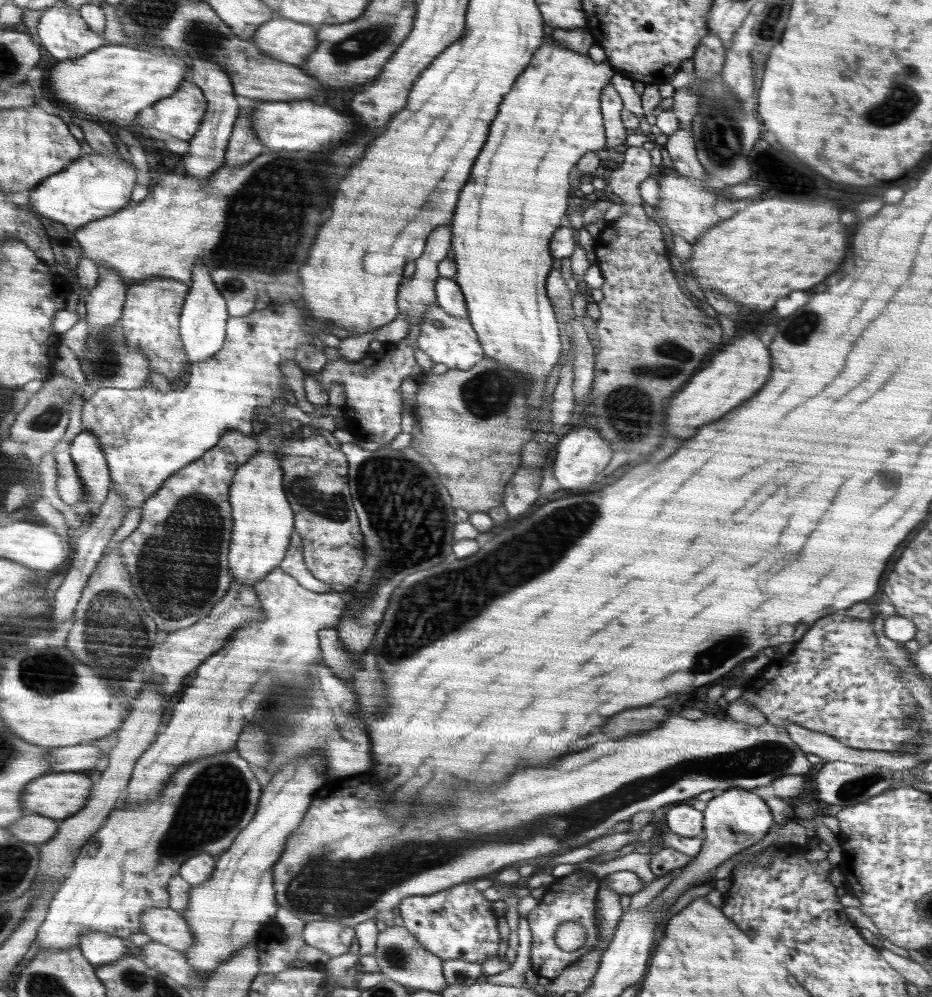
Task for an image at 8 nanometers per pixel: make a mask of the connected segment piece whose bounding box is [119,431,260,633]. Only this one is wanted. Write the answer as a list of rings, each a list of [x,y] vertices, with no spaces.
[[[232,431],[224,435],[214,448],[204,453],[198,461],[192,461],[186,468],[180,469],[178,473],[175,473],[174,476],[164,481],[164,484],[159,488],[158,492],[154,493],[150,498],[147,498],[141,506],[141,522],[136,527],[136,530],[130,536],[127,536],[119,545],[127,570],[131,573],[133,589],[143,605],[143,610],[158,625],[158,630],[166,630],[168,633],[176,632],[177,630],[195,625],[198,621],[202,621],[203,618],[209,615],[211,609],[226,596],[227,590],[234,584],[233,574],[230,572],[230,554],[228,554],[228,548],[231,546],[230,536],[234,529],[234,516],[231,514],[230,501],[231,485],[234,484],[235,473],[238,472],[239,466],[250,461],[259,450],[260,446],[256,444],[256,440],[252,440],[252,436],[242,434],[238,431]]]

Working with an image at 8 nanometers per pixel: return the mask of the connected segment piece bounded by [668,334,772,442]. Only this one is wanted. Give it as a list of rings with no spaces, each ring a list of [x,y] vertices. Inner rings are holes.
[[[754,334],[736,338],[710,360],[710,366],[706,370],[700,370],[700,374],[696,374],[696,378],[692,378],[692,382],[688,382],[684,390],[680,390],[672,408],[668,410],[668,432],[676,436],[678,442],[684,442],[692,438],[700,426],[720,420],[720,416],[752,398],[766,384],[770,366],[768,348]]]

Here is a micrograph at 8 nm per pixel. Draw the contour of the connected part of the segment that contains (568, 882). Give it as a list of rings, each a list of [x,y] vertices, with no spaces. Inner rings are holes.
[[[581,869],[576,873],[555,880],[548,886],[547,892],[544,893],[544,897],[540,900],[538,906],[526,916],[532,934],[531,970],[538,977],[555,979],[559,974],[562,974],[565,968],[572,966],[581,956],[594,950],[601,943],[603,938],[601,938],[601,932],[596,926],[596,901],[599,882],[600,880],[596,879],[591,872]],[[565,922],[580,924],[585,928],[587,934],[584,944],[574,952],[562,950],[555,941],[558,927]]]

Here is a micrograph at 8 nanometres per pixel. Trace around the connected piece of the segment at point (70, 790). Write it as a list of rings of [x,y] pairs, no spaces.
[[[84,772],[45,774],[28,784],[23,794],[23,808],[29,814],[65,819],[86,808],[92,788]]]

